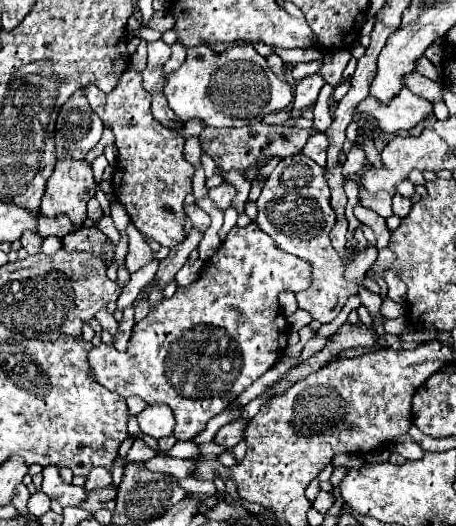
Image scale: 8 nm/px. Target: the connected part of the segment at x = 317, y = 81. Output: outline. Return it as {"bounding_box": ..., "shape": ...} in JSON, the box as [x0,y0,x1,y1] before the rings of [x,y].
{"bounding_box":[292,73,324,111],"shape":[[[314,73],[314,75],[308,75],[300,81],[294,83],[294,105],[292,109],[294,111],[304,111],[308,107],[312,107],[316,103],[316,97],[324,85],[324,77],[320,73]]]}

